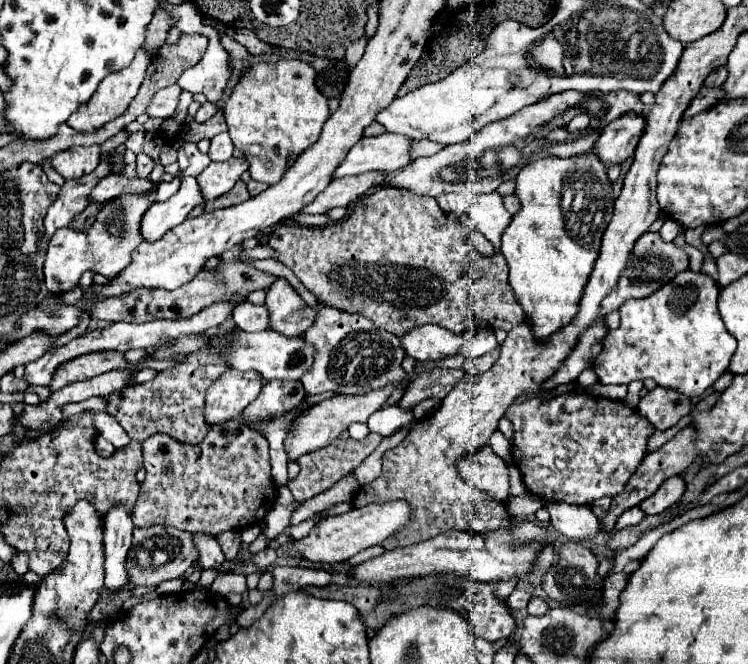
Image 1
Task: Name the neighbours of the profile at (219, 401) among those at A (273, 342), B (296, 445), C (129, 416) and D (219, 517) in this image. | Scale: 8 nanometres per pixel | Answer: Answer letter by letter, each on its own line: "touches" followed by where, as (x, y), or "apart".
A: touches (249, 370)
B: apart
C: touches (206, 395)
D: touches (224, 421)

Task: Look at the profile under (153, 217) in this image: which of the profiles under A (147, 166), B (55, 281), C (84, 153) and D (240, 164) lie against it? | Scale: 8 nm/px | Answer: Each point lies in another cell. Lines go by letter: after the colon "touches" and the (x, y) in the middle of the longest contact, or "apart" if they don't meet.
A: apart
B: touches (142, 219)
C: apart
D: touches (200, 189)

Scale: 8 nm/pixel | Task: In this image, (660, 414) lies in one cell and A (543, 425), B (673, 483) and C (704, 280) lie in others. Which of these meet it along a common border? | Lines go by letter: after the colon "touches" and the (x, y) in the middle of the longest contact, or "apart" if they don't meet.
A: touches (646, 418)
B: apart
C: touches (675, 389)

